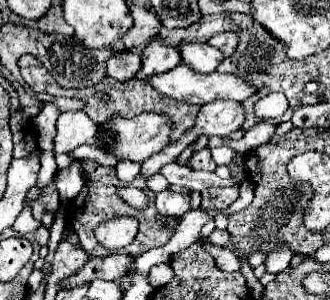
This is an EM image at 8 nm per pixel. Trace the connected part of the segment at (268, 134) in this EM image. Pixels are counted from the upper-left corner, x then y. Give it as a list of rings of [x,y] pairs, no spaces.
[[[263,121],[247,131],[241,140],[234,141],[232,139],[213,137],[209,140],[207,146],[212,149],[220,145],[227,145],[235,151],[247,153],[255,147],[268,142],[274,134],[275,125],[269,121]]]

